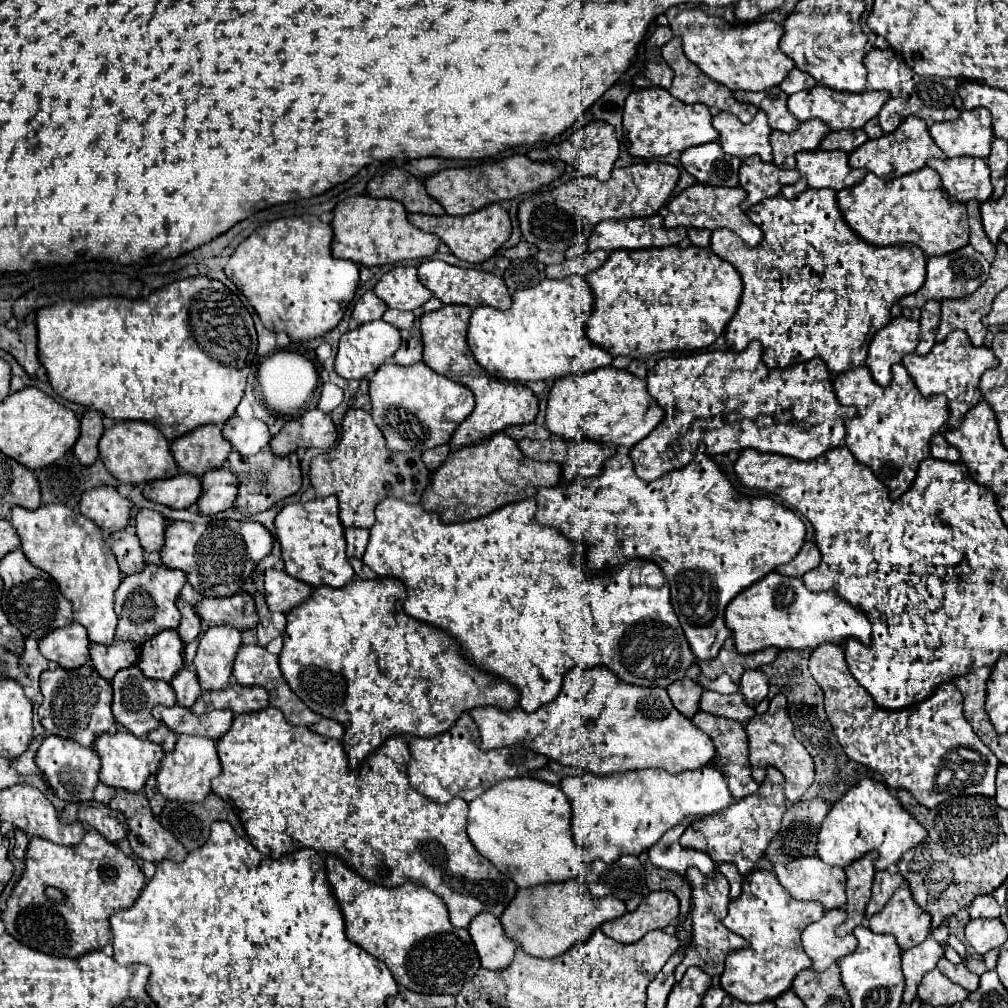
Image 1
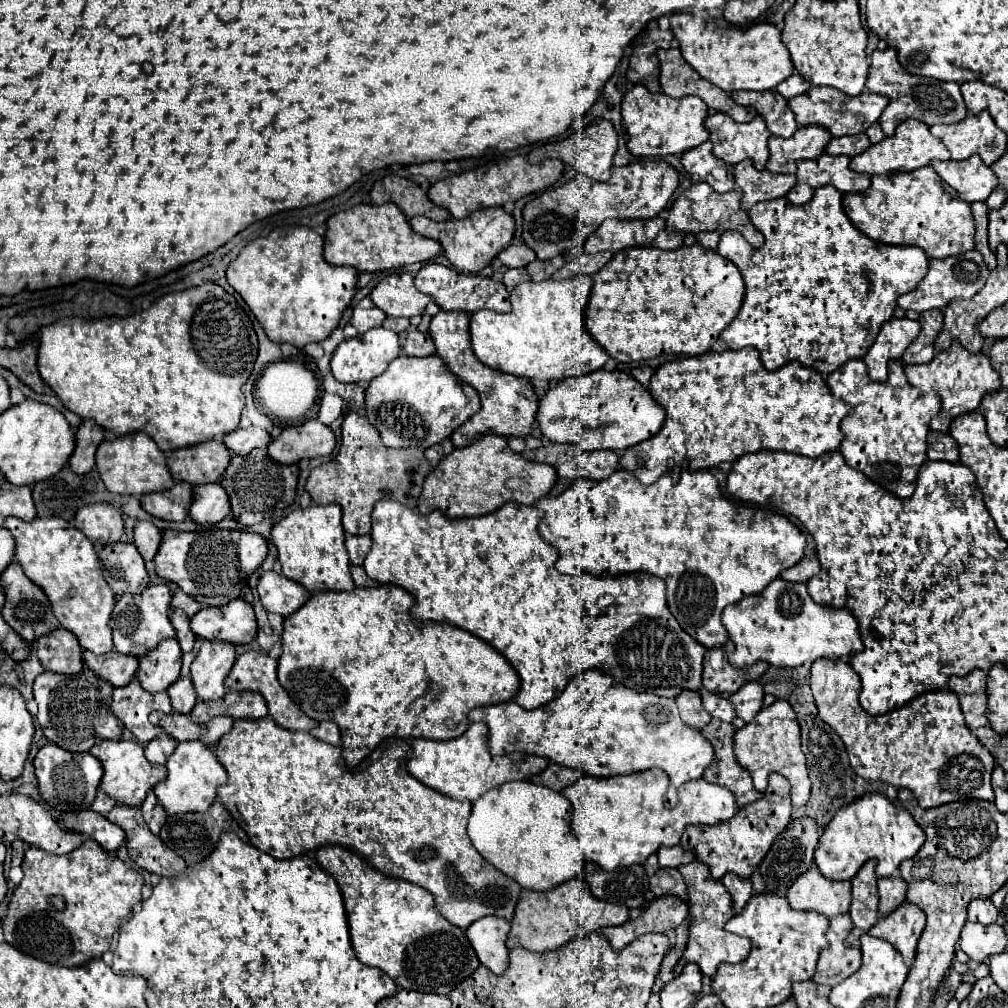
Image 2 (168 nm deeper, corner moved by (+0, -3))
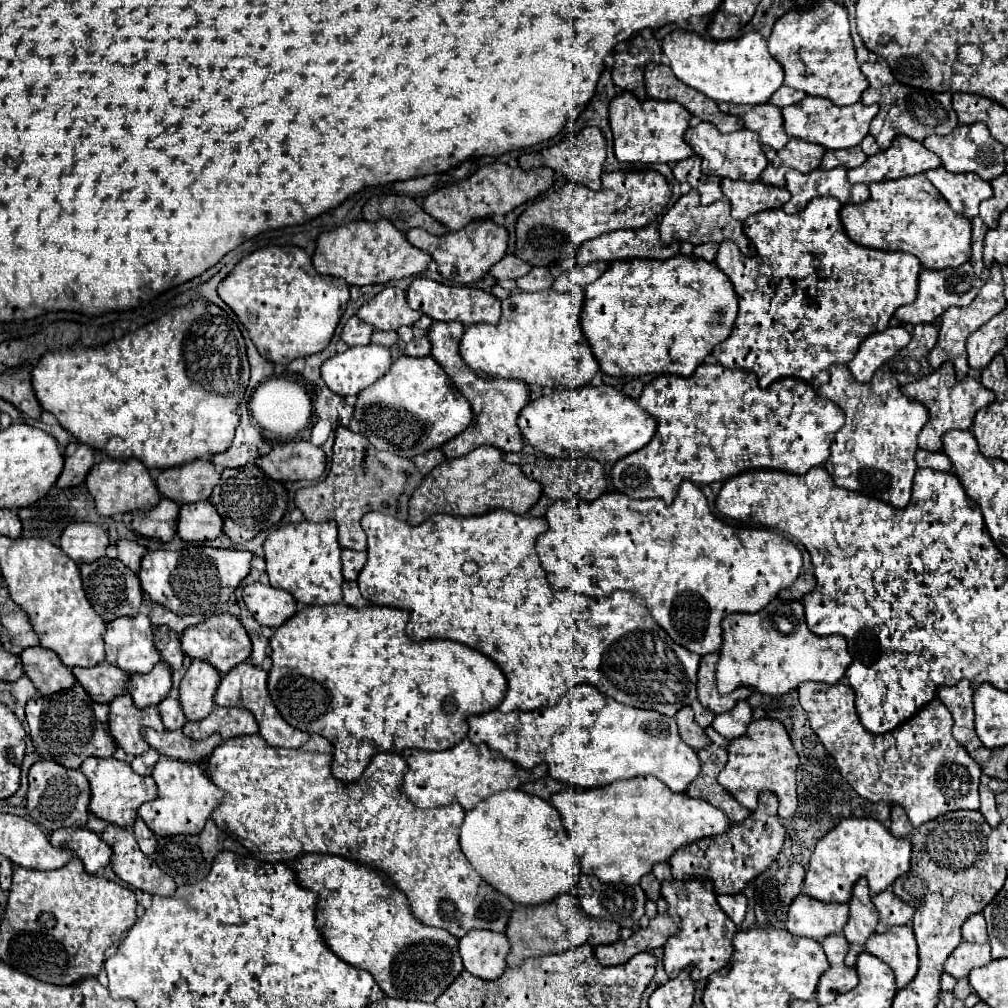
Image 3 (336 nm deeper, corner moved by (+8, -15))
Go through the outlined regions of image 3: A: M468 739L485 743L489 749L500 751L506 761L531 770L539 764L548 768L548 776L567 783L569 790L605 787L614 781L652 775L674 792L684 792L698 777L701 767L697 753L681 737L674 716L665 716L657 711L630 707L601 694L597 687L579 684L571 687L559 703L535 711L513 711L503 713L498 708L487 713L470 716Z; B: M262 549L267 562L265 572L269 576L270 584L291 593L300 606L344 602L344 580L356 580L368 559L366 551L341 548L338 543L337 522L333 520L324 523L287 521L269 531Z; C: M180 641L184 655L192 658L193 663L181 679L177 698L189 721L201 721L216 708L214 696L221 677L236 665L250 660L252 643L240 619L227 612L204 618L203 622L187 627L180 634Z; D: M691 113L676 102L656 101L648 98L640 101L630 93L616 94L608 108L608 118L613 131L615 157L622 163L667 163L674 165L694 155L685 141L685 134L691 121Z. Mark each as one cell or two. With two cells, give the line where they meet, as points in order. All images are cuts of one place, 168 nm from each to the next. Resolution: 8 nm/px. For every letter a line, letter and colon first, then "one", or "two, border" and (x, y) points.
A: one
B: two, border (342, 548), (339, 557), (344, 579)
C: two, border (192, 658), (196, 657), (206, 660), (221, 676)
D: one

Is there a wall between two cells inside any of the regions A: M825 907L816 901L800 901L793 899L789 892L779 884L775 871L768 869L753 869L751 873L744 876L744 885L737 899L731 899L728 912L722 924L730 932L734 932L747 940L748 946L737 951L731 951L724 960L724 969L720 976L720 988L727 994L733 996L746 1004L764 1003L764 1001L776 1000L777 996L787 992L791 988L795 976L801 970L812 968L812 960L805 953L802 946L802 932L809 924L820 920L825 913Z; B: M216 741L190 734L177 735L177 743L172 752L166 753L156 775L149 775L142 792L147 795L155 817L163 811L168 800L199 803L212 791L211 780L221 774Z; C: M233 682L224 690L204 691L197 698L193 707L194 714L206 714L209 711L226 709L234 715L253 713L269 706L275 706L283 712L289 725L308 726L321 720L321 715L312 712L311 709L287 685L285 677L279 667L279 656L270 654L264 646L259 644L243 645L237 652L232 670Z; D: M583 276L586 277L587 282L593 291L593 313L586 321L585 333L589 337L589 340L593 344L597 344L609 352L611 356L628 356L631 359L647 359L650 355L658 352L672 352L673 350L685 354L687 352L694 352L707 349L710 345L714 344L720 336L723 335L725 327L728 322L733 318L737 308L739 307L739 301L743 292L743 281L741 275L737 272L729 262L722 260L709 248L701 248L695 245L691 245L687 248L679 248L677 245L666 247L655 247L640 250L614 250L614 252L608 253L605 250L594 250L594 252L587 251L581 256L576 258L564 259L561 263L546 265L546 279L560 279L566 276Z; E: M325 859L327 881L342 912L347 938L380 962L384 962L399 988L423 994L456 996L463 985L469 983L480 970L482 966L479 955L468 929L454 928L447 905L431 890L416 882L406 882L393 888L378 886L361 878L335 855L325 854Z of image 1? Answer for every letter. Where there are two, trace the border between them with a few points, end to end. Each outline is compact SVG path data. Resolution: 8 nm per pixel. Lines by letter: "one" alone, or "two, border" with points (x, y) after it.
A: one
B: two, border (156, 775), (156, 787), (168, 799)
C: two, border (233, 682), (243, 685), (260, 685), (268, 692), (268, 703), (270, 705)
D: two, border (609, 253), (607, 259), (586, 277)
E: one

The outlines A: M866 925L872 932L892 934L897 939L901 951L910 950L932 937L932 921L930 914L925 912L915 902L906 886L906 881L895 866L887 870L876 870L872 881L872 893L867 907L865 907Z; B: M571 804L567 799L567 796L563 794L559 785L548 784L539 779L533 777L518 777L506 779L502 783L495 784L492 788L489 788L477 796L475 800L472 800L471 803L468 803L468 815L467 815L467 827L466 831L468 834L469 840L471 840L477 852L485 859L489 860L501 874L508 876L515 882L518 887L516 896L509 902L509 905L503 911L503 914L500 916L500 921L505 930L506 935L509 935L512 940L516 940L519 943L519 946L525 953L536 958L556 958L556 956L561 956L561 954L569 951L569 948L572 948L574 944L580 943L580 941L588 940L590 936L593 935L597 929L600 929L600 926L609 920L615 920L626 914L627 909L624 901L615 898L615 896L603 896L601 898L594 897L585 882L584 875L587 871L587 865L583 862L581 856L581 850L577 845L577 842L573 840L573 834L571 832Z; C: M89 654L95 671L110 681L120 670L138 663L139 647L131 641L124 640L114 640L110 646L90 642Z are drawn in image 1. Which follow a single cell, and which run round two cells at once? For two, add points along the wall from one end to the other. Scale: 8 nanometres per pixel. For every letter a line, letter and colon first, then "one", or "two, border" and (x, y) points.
A: two, border (905, 885), (900, 886), (882, 908), (866, 920)
B: two, border (582, 876), (573, 877), (565, 881), (540, 883), (518, 889)
C: one

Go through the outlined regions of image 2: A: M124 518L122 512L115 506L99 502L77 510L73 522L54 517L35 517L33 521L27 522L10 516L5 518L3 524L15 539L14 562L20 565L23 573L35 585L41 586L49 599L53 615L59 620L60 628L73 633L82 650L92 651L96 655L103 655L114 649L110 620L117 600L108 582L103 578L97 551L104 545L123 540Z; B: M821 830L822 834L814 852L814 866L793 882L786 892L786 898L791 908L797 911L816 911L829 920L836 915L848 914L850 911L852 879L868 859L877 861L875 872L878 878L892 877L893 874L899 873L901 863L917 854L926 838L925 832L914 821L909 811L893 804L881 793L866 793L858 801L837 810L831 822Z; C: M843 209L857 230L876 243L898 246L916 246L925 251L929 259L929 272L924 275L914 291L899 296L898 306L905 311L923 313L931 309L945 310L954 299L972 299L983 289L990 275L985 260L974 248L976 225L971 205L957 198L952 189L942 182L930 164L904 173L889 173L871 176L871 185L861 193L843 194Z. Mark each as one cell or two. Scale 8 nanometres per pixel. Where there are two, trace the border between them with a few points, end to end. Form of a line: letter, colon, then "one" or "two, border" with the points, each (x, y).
A: two, border (73, 522), (73, 525), (97, 550)
B: two, border (815, 865), (822, 874), (830, 879), (851, 881)
C: two, border (973, 247), (971, 250), (959, 254), (945, 258), (931, 258), (929, 260)

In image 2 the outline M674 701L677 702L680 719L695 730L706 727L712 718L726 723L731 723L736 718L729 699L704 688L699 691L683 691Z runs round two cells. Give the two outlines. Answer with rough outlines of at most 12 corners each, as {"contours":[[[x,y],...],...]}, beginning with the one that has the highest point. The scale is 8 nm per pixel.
{"contours":[[[704,688],[702,705],[711,718],[726,723],[736,715],[729,699]],[[683,691],[677,702],[680,719],[700,730],[712,721],[698,691]]]}

